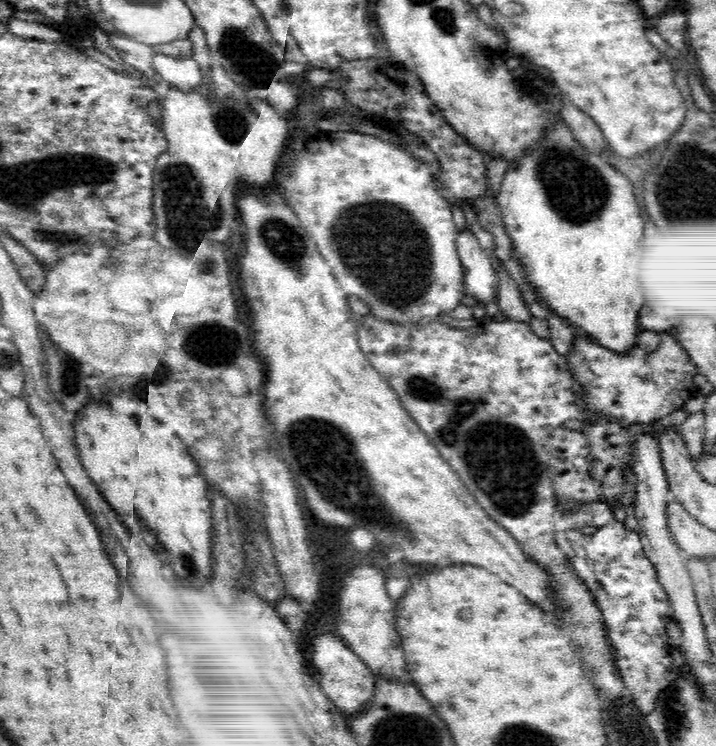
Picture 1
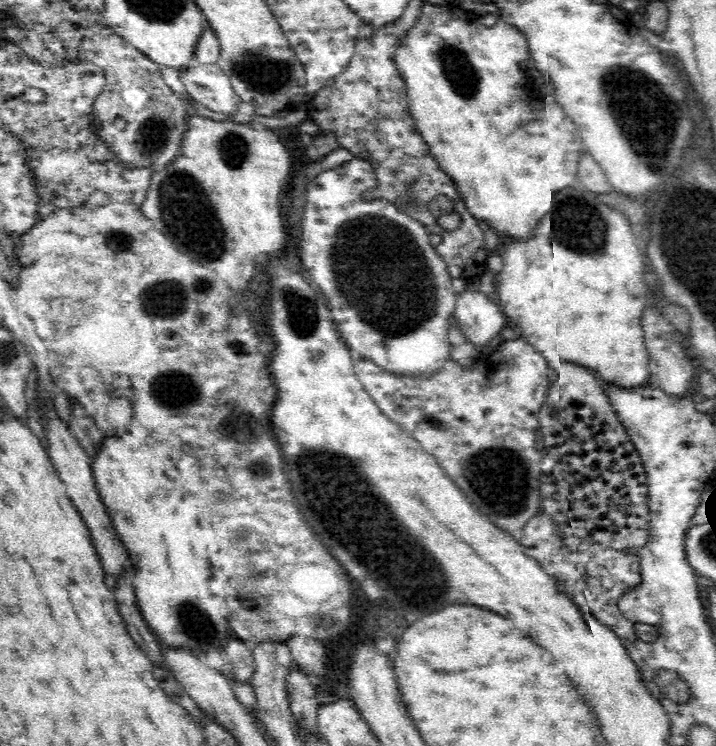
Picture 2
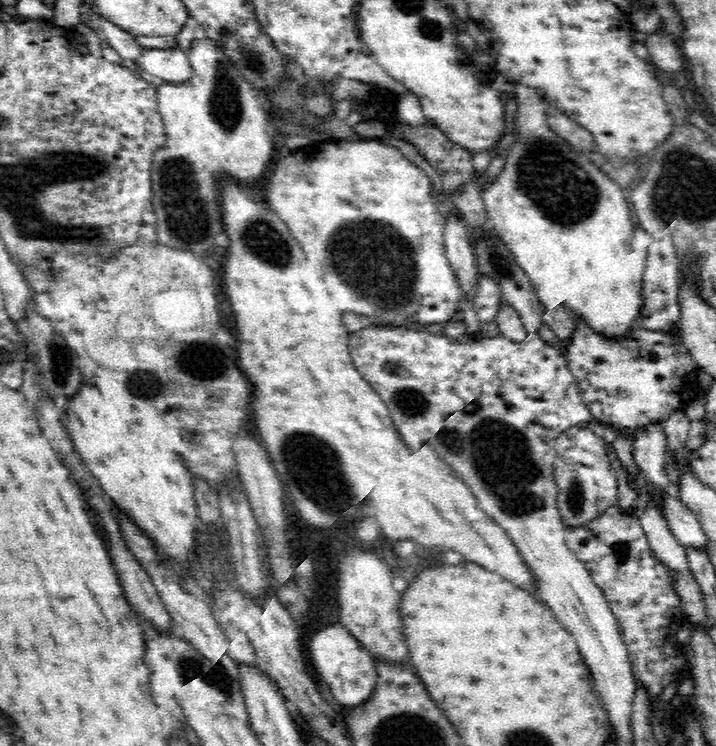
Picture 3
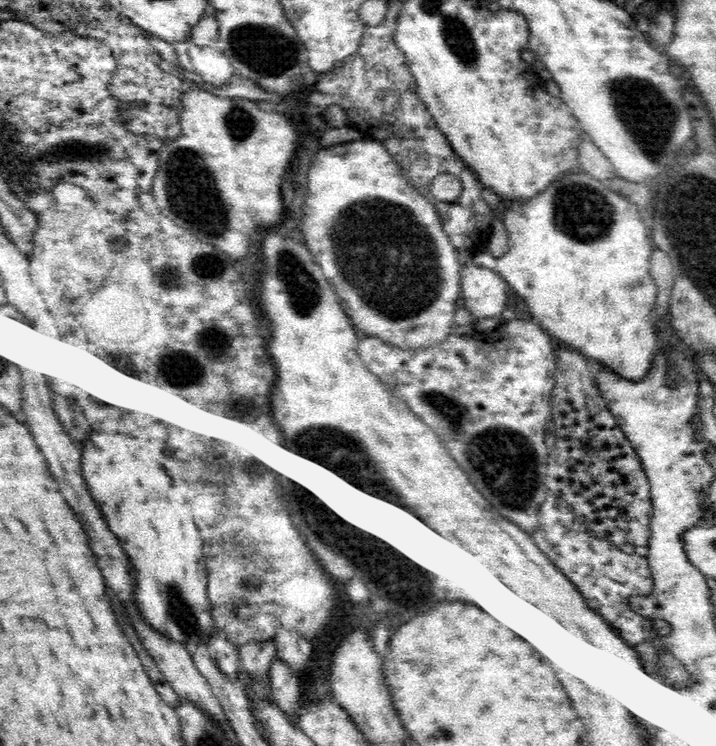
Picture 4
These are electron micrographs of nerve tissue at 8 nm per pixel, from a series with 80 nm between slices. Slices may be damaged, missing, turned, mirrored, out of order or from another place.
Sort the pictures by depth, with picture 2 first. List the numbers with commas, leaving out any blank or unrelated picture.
2, 4, 1, 3

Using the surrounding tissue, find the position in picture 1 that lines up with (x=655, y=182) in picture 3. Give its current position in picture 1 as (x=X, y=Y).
(x=665, y=166)

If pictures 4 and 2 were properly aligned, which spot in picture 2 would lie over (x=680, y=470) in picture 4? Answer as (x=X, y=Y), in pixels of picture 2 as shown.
(x=678, y=464)

